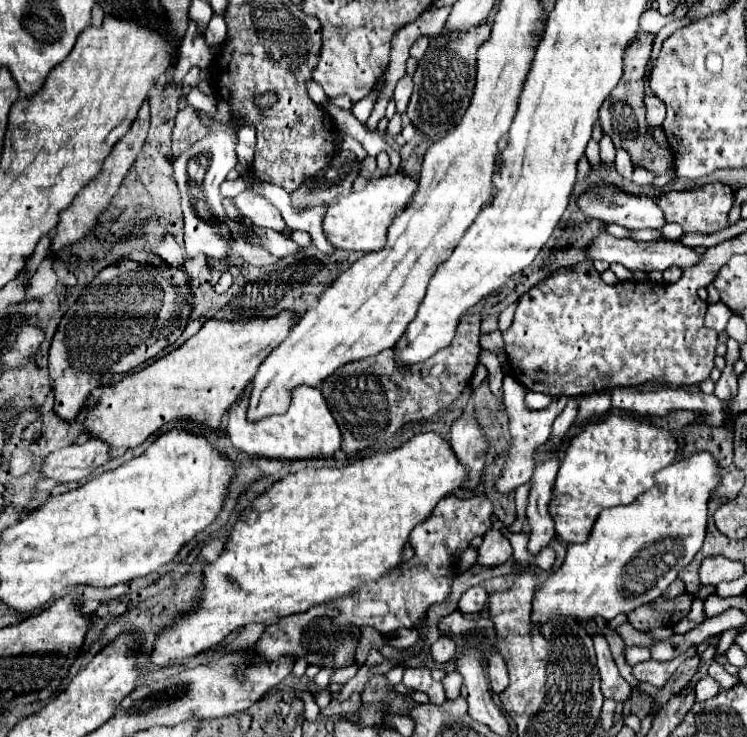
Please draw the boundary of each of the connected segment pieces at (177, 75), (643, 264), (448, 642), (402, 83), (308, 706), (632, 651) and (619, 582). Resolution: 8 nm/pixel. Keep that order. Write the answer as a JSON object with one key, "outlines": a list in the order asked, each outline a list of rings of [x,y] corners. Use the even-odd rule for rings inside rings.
{"outlines":[[[[189,22],[187,34],[181,42],[175,66],[173,66],[173,74],[171,74],[171,84],[181,84],[185,74],[189,72],[189,68],[197,66],[201,70],[205,70],[213,60],[213,52],[211,48],[205,44],[203,34],[197,30],[195,22]]],[[[601,234],[599,238],[595,238],[595,242],[589,246],[587,256],[591,260],[605,260],[605,262],[619,262],[629,270],[643,270],[643,272],[651,272],[651,270],[667,270],[671,266],[679,266],[679,268],[687,268],[693,266],[695,262],[699,262],[701,254],[697,254],[693,248],[683,246],[681,242],[635,242],[635,240],[621,240],[621,238],[613,238],[611,234]]],[[[439,636],[439,640],[431,646],[431,656],[433,656],[435,662],[445,664],[445,662],[455,658],[455,650],[457,650],[457,644],[453,642],[453,638]]],[[[405,74],[399,82],[397,82],[397,88],[395,88],[395,94],[393,94],[393,100],[395,100],[395,104],[397,104],[397,112],[405,112],[405,108],[407,108],[407,102],[409,102],[409,98],[411,98],[413,92],[413,80],[409,74]]],[[[296,691],[296,694],[299,698],[303,698],[305,704],[304,717],[306,720],[314,721],[320,713],[320,709],[317,706],[316,702],[313,700],[311,694],[307,691]]],[[[635,646],[635,648],[629,648],[629,652],[625,654],[625,658],[627,658],[627,664],[635,666],[635,664],[639,664],[639,662],[649,660],[651,654],[649,654],[647,648],[637,648],[637,646]]],[[[697,452],[689,460],[679,460],[655,474],[657,486],[645,490],[635,502],[619,508],[607,508],[599,514],[591,536],[585,544],[571,544],[567,548],[565,562],[545,580],[545,584],[533,596],[531,624],[541,628],[553,622],[555,616],[569,616],[581,626],[589,624],[593,618],[601,616],[603,620],[613,620],[619,614],[631,614],[631,610],[651,604],[663,590],[677,578],[693,556],[699,552],[705,528],[707,528],[707,500],[711,490],[719,484],[717,462],[709,452]],[[667,554],[675,554],[675,562],[669,562]]]]}

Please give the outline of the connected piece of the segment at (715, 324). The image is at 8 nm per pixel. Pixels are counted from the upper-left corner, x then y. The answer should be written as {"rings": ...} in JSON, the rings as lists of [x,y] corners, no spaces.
{"rings":[[[717,302],[717,304],[709,304],[709,310],[707,310],[707,316],[705,316],[705,328],[711,328],[715,332],[723,332],[725,330],[725,324],[727,320],[731,318],[731,310],[723,304],[723,302]]]}

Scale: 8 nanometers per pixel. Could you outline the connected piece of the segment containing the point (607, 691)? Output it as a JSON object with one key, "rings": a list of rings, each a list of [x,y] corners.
{"rings":[[[595,636],[595,652],[597,652],[597,668],[599,668],[599,676],[601,676],[601,690],[605,698],[611,698],[615,702],[627,702],[631,698],[633,688],[619,676],[617,666],[611,658],[609,652],[609,644],[603,636]]]}

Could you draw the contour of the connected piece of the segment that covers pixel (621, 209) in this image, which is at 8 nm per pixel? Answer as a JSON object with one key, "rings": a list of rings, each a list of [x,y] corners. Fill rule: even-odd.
{"rings":[[[593,188],[579,198],[579,208],[607,224],[619,224],[629,230],[663,228],[665,218],[651,198],[635,198],[613,188]]]}

